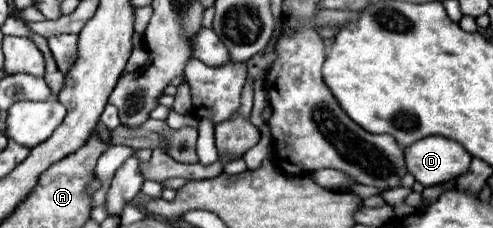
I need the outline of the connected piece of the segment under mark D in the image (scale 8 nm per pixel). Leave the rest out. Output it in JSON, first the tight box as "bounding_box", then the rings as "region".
{"bounding_box":[404,136,472,186],"region":[[[428,136],[404,148],[408,172],[424,186],[434,186],[458,178],[470,166],[472,156],[454,140],[444,136]]]}

